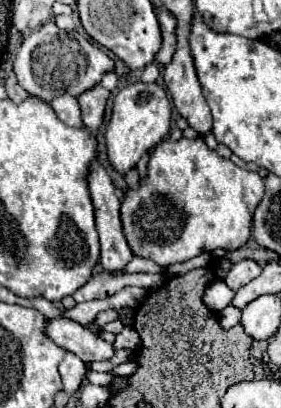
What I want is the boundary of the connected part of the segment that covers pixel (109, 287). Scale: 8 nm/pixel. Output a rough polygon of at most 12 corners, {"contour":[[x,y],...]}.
{"contour":[[105,271],[77,289],[73,299],[93,301],[127,286],[157,289],[165,275]]}

